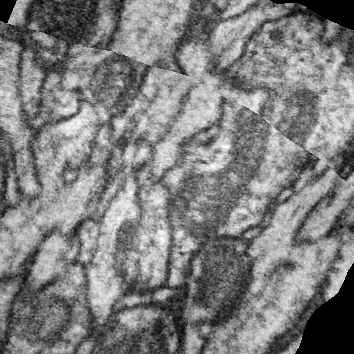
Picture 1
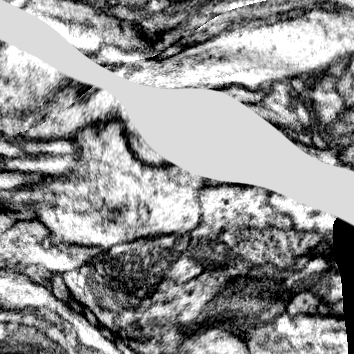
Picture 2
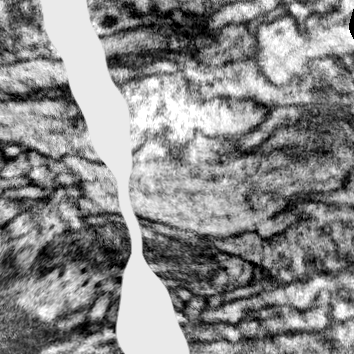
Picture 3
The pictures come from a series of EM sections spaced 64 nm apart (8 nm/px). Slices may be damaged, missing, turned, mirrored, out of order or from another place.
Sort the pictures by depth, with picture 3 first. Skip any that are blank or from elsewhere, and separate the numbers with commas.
3, 2, 1

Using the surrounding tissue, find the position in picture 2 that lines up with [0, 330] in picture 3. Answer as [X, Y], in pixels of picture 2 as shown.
[232, 295]

